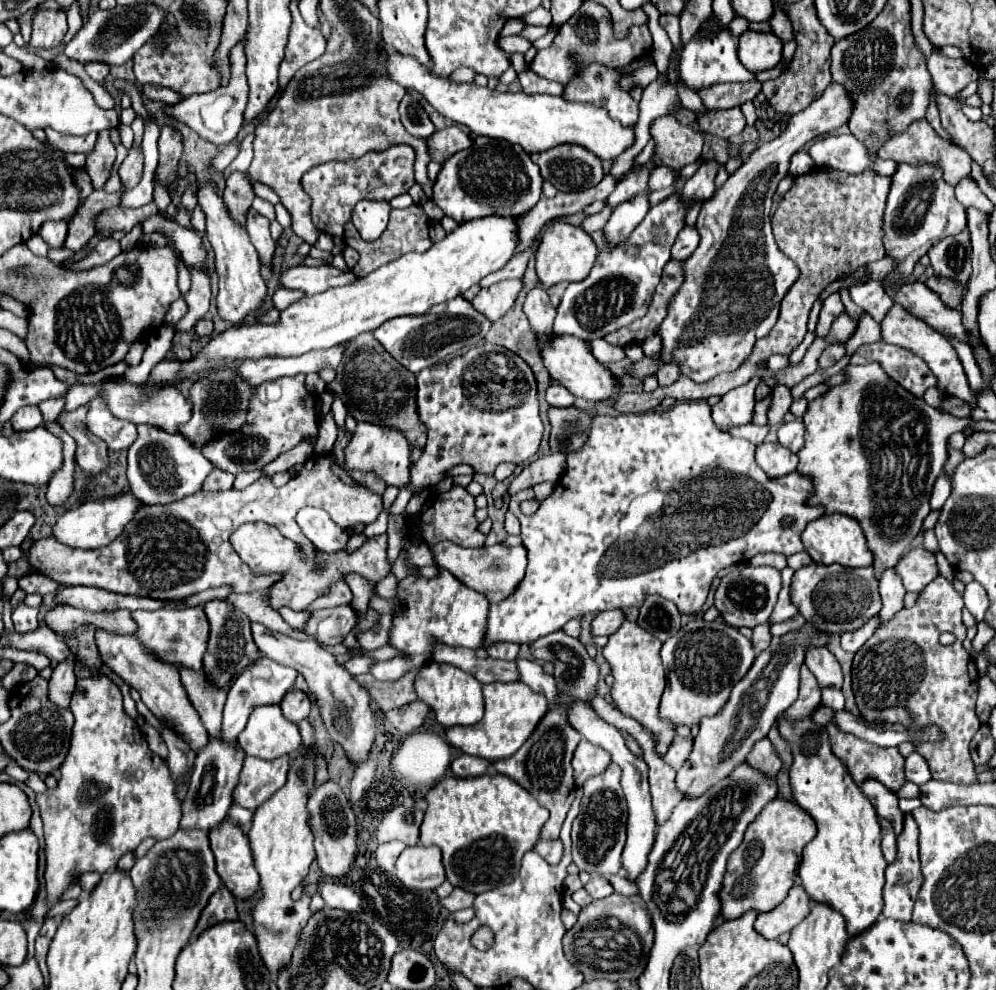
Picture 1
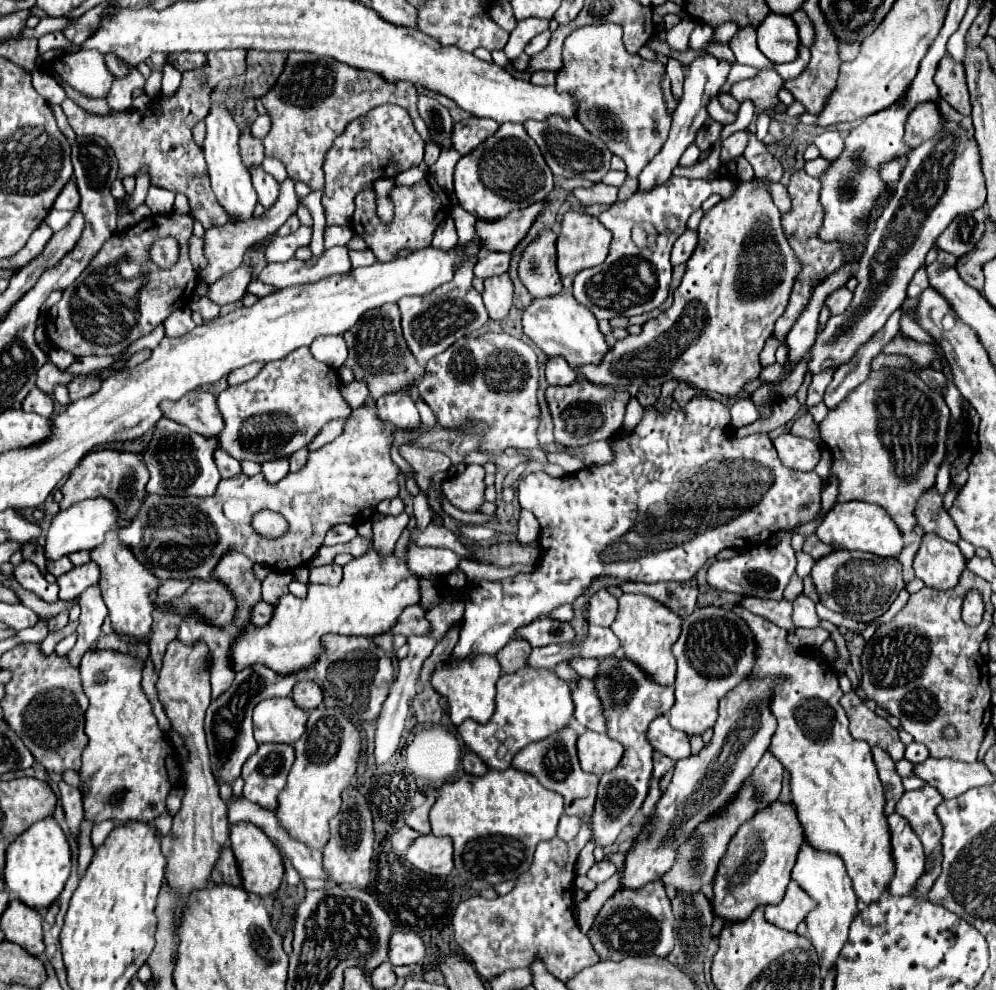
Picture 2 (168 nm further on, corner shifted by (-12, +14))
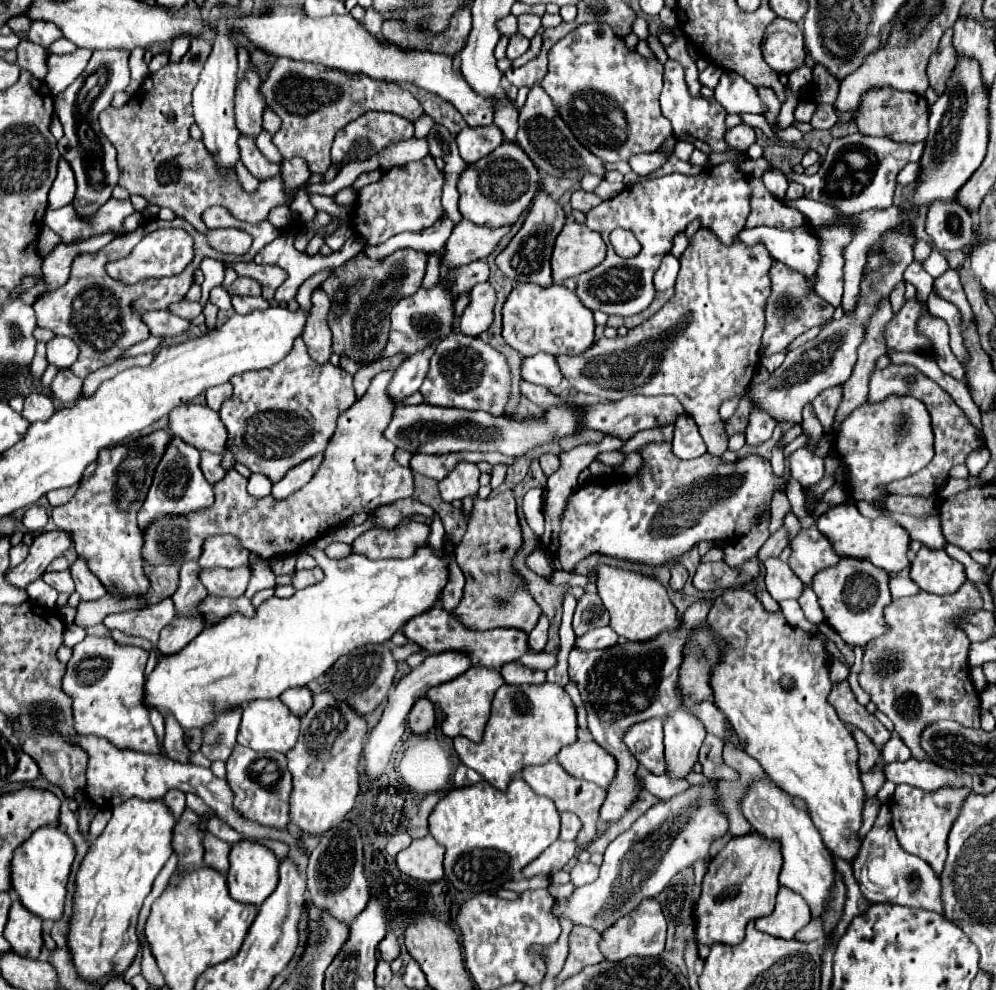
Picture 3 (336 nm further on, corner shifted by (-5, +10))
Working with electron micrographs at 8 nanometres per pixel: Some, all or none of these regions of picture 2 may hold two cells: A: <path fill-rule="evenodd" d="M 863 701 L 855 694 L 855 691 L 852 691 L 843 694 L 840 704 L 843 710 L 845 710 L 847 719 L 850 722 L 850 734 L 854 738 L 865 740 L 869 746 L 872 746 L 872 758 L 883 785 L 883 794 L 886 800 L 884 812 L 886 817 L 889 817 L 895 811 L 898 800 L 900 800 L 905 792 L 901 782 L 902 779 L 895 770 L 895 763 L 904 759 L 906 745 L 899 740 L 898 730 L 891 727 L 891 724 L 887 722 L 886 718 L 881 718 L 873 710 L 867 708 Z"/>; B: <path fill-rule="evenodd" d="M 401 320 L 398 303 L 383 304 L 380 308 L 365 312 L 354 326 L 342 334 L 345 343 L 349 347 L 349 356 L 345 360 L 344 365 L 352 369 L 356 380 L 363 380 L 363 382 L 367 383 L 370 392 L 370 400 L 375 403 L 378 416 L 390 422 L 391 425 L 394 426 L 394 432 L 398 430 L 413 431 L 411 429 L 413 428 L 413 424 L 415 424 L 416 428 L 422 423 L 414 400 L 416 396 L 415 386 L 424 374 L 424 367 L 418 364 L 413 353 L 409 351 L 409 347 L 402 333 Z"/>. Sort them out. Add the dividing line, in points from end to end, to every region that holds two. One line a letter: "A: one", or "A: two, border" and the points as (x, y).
A: two, border (872, 747), (881, 747), (895, 762)
B: two, border (414, 386), (410, 384), (396, 391), (388, 391), (373, 402)

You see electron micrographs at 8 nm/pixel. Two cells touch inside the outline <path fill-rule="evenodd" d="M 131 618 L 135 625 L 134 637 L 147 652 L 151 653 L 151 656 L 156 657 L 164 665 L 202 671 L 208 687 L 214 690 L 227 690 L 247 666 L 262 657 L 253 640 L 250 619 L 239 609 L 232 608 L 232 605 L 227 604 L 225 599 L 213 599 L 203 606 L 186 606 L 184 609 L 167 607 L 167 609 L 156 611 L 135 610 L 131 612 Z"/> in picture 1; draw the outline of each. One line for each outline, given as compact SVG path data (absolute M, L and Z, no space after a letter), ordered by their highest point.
M213 599L203 607L209 623L209 632L207 649L202 661L202 672L208 687L214 690L227 690L234 679L237 679L247 666L262 655L253 640L250 619L243 612L232 608L225 599Z
M186 606L184 609L159 609L156 611L135 610L131 612L134 620L134 637L164 665L171 665L180 669L202 671L202 661L207 649L209 623L204 607Z

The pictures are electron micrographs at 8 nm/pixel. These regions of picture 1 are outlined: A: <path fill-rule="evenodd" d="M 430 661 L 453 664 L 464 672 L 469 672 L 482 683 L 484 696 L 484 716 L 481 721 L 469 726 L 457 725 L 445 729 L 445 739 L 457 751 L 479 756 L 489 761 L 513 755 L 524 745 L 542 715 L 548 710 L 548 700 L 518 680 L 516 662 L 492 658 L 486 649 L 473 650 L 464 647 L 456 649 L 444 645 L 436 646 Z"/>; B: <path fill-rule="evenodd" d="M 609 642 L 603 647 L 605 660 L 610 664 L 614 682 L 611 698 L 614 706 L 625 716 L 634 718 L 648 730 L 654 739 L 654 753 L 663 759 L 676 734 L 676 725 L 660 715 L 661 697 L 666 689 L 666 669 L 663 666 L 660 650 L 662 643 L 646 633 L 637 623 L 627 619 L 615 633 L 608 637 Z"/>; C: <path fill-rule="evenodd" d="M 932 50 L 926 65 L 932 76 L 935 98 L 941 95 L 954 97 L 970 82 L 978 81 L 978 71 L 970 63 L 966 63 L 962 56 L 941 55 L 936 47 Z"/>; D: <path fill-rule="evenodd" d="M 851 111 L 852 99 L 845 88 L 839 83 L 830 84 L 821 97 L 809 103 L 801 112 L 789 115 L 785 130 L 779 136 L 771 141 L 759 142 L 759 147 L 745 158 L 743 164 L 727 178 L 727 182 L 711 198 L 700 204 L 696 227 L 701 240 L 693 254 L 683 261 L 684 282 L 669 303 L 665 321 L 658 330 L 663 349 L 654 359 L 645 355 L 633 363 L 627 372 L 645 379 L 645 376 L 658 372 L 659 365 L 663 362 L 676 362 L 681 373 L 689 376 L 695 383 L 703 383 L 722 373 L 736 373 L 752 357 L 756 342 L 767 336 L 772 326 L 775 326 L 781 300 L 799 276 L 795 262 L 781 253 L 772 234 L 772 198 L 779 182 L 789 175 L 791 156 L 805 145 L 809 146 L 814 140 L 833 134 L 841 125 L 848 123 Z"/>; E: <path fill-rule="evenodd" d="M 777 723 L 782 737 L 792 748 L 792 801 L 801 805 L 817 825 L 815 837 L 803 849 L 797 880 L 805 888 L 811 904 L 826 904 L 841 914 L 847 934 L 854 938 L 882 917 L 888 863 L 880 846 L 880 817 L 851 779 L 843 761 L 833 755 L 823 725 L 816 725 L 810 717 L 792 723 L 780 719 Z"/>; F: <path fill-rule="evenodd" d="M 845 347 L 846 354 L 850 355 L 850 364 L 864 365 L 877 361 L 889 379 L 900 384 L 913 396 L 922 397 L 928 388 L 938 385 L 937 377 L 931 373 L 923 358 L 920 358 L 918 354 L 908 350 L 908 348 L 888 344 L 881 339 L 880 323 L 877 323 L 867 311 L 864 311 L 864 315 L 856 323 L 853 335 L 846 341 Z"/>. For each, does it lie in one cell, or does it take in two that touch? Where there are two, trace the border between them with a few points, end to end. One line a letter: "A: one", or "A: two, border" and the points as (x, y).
A: two, border (517, 680), (491, 681), (485, 682), (482, 685)
B: one
C: one
D: one
E: one
F: two, border (882, 339), (861, 344), (850, 355)

